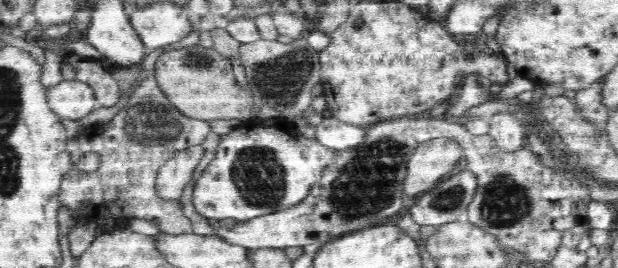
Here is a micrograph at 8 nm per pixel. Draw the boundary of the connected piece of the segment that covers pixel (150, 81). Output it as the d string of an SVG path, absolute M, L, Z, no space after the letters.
M149 75L139 81L125 107L104 126L101 133L95 133L91 139L85 139L83 135L67 141L72 163L95 152L100 164L93 173L72 168L64 176L60 185L60 205L68 208L75 219L91 217L95 221L95 217L110 213L118 223L127 222L125 217L137 217L153 221L166 234L192 234L191 221L185 217L180 201L165 201L159 197L155 181L161 165L165 165L176 152L203 143L210 131L209 122L187 118L179 112L158 87L155 75Z

